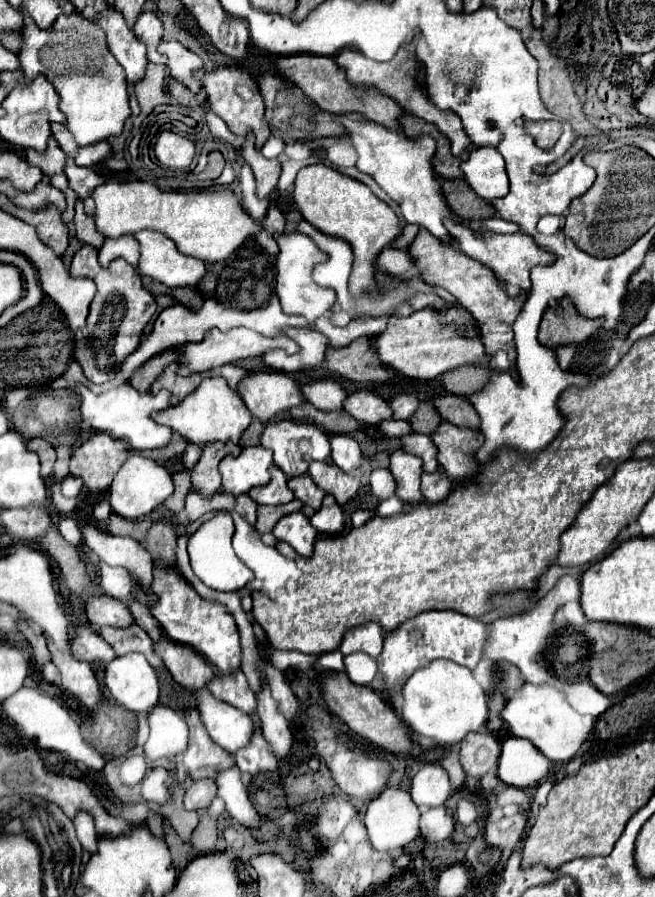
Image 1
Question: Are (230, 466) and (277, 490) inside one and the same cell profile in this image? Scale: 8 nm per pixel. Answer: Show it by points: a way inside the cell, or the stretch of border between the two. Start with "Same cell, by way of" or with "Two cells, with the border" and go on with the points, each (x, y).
Two cells, with the border (249, 494), (249, 491), (253, 487), (266, 485), (271, 480), (270, 468), (271, 465), (274, 464)

